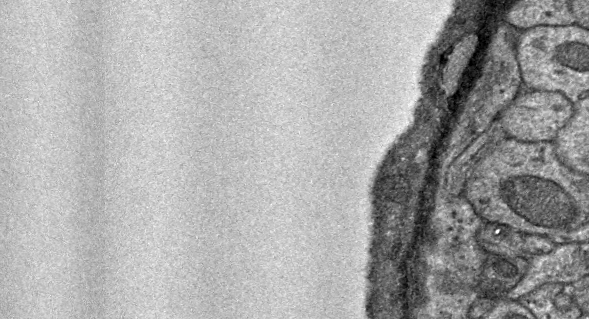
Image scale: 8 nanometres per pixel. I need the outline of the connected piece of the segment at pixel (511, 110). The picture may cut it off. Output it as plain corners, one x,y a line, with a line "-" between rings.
522,90
498,118
508,137
522,142
554,142
558,131
566,125
573,113
573,104
559,92

